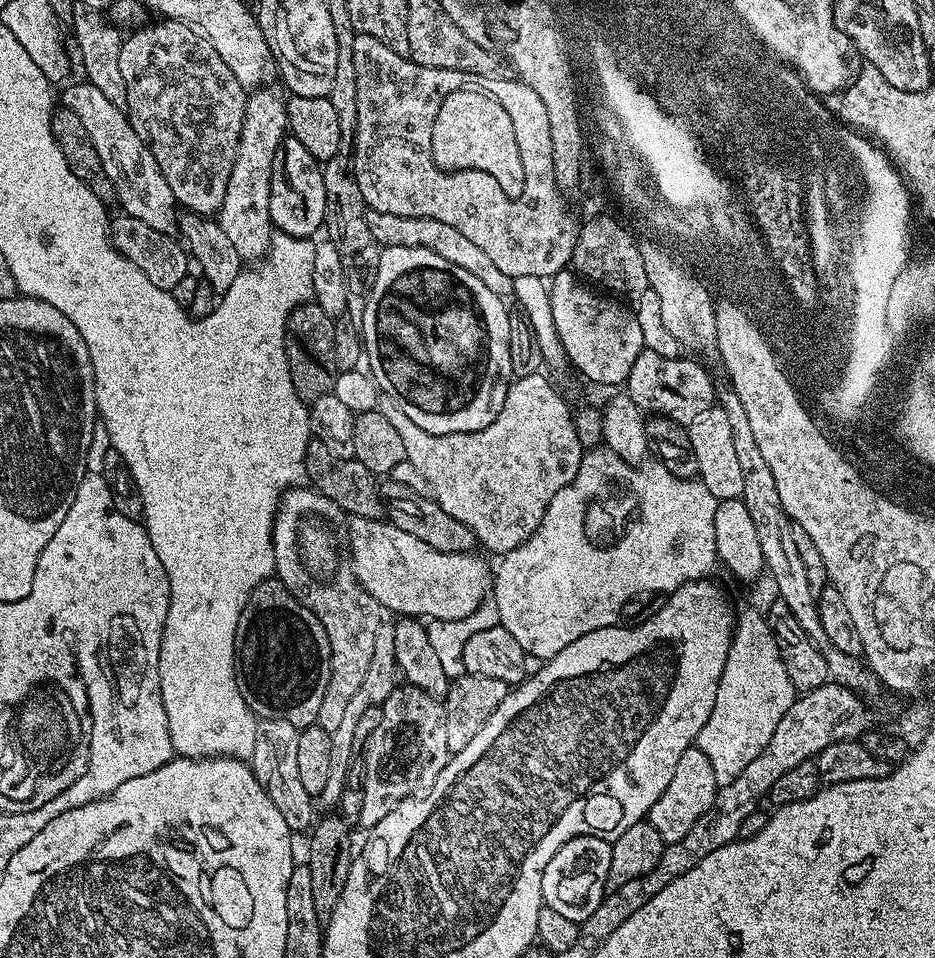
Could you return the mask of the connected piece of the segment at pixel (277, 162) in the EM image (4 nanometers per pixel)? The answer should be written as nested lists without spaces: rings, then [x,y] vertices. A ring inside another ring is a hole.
[[[291,134],[285,135],[284,140],[278,146],[278,154],[274,154],[274,170],[272,171],[272,181],[270,182],[270,218],[273,225],[279,231],[284,232],[287,236],[302,236],[305,238],[315,237],[315,232],[325,227],[328,207],[326,206],[326,182],[324,181],[324,169],[321,161],[314,158],[314,154],[310,154],[310,150],[306,150],[306,146],[302,146],[302,142],[298,142],[298,138],[294,138]]]

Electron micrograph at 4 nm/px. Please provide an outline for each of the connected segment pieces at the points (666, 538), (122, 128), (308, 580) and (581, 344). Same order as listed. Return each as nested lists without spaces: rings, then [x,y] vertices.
[[[605,446],[585,451],[574,482],[550,498],[538,530],[522,546],[499,557],[500,565],[490,580],[499,627],[510,630],[529,657],[537,656],[540,662],[553,660],[582,634],[613,627],[625,604],[638,594],[671,594],[692,580],[707,577],[708,571],[717,567],[714,510],[718,501],[714,494],[699,478],[678,478],[662,463],[646,467],[628,464]]]
[[[87,82],[72,84],[64,92],[63,107],[74,110],[86,126],[86,134],[90,134],[90,142],[94,142],[94,150],[98,150],[98,158],[102,158],[102,166],[114,182],[116,200],[127,215],[138,218],[138,222],[146,222],[146,226],[154,226],[154,230],[175,233],[178,228],[178,205],[170,190],[170,182],[162,174],[154,154],[148,149],[148,143],[138,135],[134,126],[130,126],[128,114],[124,108],[114,106],[98,86]]]
[[[311,486],[285,492],[273,518],[275,575],[322,622],[330,642],[330,682],[326,682],[326,694],[322,694],[316,719],[320,728],[330,733],[338,730],[346,706],[366,678],[374,654],[374,638],[382,623],[380,603],[360,585],[352,569],[348,522],[349,517],[333,500]]]
[[[572,270],[558,272],[551,277],[548,293],[550,314],[554,314],[554,330],[558,330],[569,365],[596,384],[623,385],[630,374],[630,366],[634,366],[638,354],[645,351],[635,311],[593,290],[587,283],[578,282]]]

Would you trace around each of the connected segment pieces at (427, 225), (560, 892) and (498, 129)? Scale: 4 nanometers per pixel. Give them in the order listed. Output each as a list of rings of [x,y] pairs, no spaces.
[[[369,211],[368,225],[370,234],[374,234],[376,241],[384,248],[390,246],[425,248],[438,254],[438,258],[446,258],[446,262],[455,262],[458,266],[462,266],[462,270],[470,270],[470,274],[474,274],[474,278],[478,278],[478,282],[485,284],[488,289],[494,290],[494,294],[502,298],[512,296],[513,277],[502,274],[502,270],[494,266],[494,261],[489,259],[489,255],[481,247],[470,242],[461,231],[454,230],[449,223],[438,222],[433,218],[395,217],[394,214]]]
[[[579,836],[566,842],[550,858],[542,874],[542,898],[544,906],[550,907],[562,919],[578,925],[584,923],[604,900],[610,874],[611,843],[602,836]]]
[[[463,88],[446,96],[432,127],[431,156],[437,166],[447,172],[472,170],[494,176],[509,198],[524,192],[525,175],[521,150],[514,130],[516,124],[491,93]]]

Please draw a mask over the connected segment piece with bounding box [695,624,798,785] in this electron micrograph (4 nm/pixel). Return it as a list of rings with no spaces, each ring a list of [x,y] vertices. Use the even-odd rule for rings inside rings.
[[[744,624],[744,628],[736,629],[740,631],[740,636],[734,632],[732,634],[736,648],[730,646],[732,656],[726,654],[726,664],[718,682],[718,694],[714,698],[714,710],[706,726],[702,726],[704,736],[699,733],[695,743],[695,747],[700,748],[706,758],[710,758],[717,785],[734,782],[734,778],[742,774],[742,770],[746,770],[746,766],[750,766],[750,762],[754,762],[758,754],[762,754],[762,750],[770,742],[770,734],[774,734],[774,726],[782,722],[782,714],[790,710],[798,695],[796,687],[790,682],[790,674],[786,674],[784,653],[778,646],[772,627],[768,624]]]

